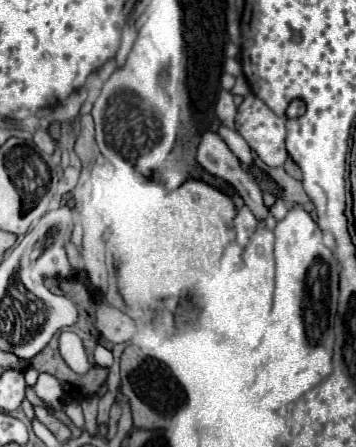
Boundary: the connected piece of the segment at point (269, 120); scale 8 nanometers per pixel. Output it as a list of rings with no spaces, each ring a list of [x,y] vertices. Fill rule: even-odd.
[[[255,94],[245,96],[239,106],[235,130],[267,166],[279,168],[285,164],[285,120],[273,114]]]

